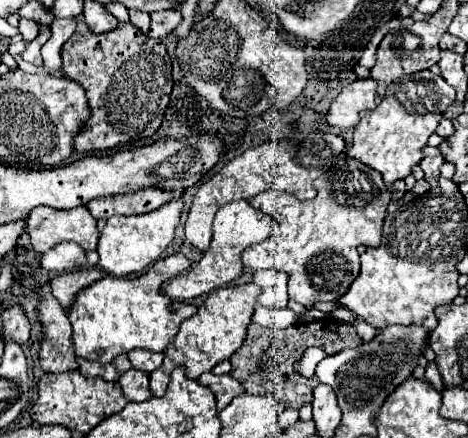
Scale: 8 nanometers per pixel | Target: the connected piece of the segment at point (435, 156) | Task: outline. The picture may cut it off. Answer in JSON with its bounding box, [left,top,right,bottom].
[419,147,443,187]

